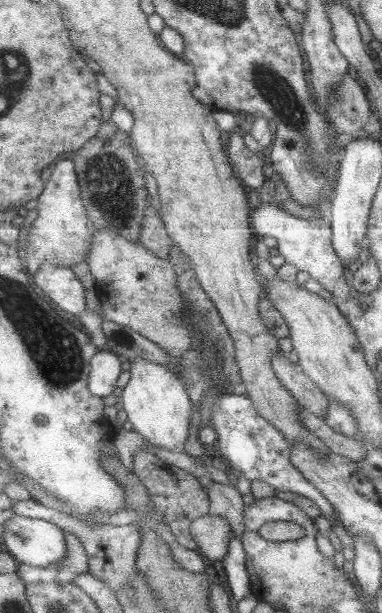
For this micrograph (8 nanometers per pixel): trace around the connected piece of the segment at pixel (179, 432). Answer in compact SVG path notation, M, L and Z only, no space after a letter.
M131 358L130 362L131 379L121 396L123 408L128 413L128 421L147 444L155 445L159 449L182 451L181 447L189 434L193 407L184 382L164 366L144 361L144 358Z

